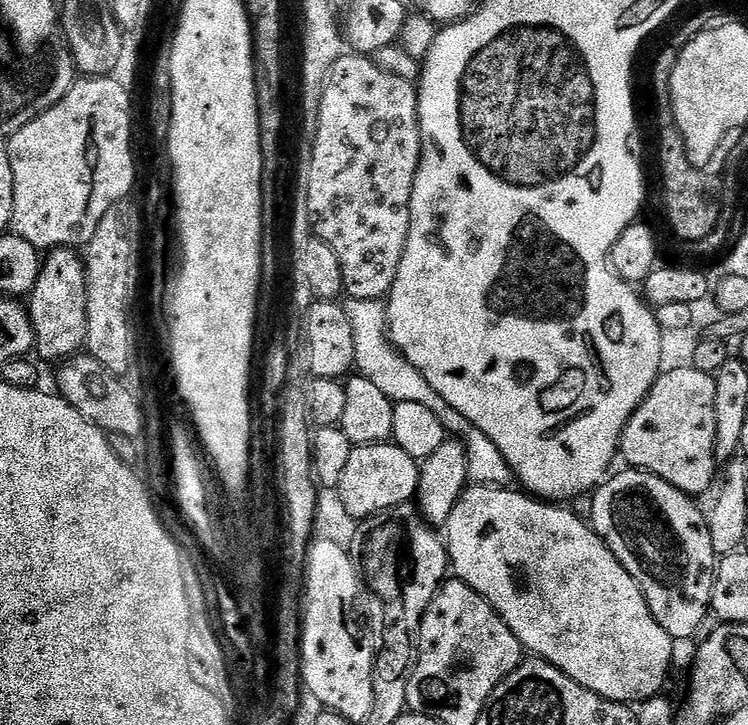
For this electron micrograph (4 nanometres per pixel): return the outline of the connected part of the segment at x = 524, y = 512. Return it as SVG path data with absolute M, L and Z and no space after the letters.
M472 484L461 493L446 525L446 531L448 531L448 536L446 532L446 547L450 568L455 579L470 585L500 615L502 622L506 622L506 626L510 626L514 638L518 638L518 642L533 657L545 660L547 664L553 664L558 670L562 670L562 674L566 674L586 690L590 690L610 702L629 706L639 705L652 696L661 695L663 688L660 687L667 682L668 667L672 664L674 641L670 634L666 634L666 630L662 630L662 626L654 618L638 582L634 582L634 578L630 578L630 574L622 566L622 562L618 562L618 558L614 558L614 554L608 549L606 542L591 523L584 521L583 524L568 509L571 507L561 506L556 502L545 502L524 490L512 491L511 487L491 488L488 484Z

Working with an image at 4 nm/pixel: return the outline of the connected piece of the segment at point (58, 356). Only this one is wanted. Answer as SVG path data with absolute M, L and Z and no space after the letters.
M53 248L43 257L26 307L32 318L32 333L36 335L35 355L44 360L63 362L85 347L88 338L88 279L79 251Z

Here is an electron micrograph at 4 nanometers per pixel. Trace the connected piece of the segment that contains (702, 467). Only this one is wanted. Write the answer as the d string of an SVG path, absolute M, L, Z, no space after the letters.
M691 366L661 371L648 391L648 397L641 402L624 428L620 436L619 455L625 456L633 469L654 474L687 496L700 498L703 492L712 492L718 476L715 386L713 373Z

